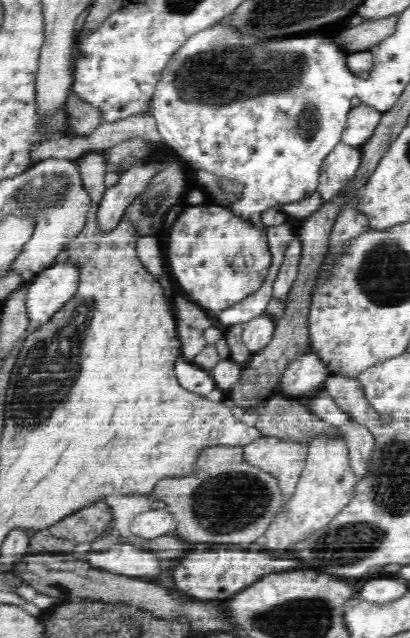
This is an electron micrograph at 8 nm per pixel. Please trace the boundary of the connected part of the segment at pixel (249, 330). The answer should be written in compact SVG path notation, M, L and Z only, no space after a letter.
M264 311L264 313L256 315L250 322L244 324L241 333L242 343L251 353L259 352L273 339L273 333L276 329L277 319Z

